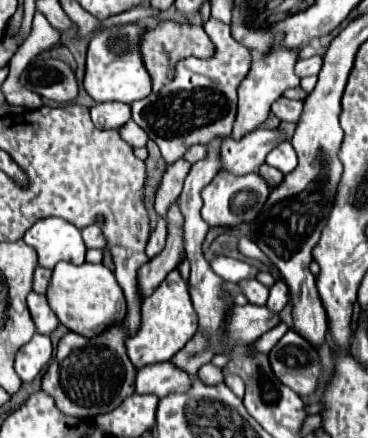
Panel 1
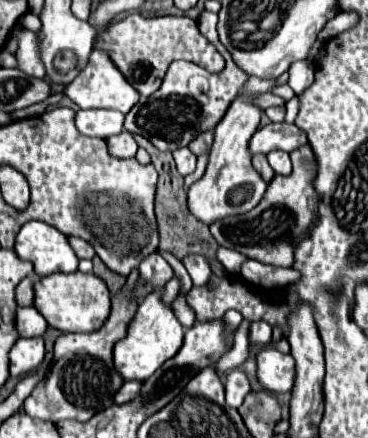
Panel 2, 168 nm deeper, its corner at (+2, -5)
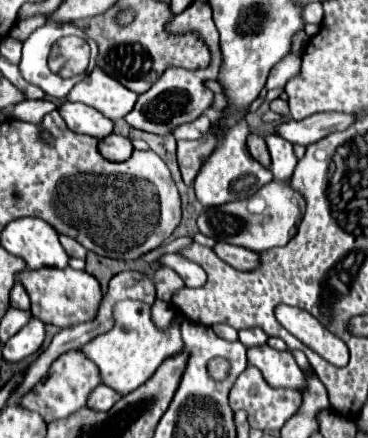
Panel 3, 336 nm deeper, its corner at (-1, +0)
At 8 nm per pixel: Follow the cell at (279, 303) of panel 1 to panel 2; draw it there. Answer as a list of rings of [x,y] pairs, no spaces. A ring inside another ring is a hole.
[[[253,322],[249,326],[249,346],[267,346],[271,342],[271,326],[267,322]]]

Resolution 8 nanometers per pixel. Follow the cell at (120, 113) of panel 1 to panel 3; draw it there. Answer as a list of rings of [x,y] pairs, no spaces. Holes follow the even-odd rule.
[[[64,101],[58,107],[58,111],[64,117],[66,125],[76,133],[104,139],[114,129],[114,121],[110,121],[108,117],[102,117],[102,113],[98,113],[96,109],[90,109],[88,105],[82,105],[82,103]]]

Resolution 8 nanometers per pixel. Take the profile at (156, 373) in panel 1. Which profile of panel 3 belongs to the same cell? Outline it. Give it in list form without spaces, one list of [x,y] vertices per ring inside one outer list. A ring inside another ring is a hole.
[[[98,385],[98,387],[92,391],[90,399],[88,399],[88,407],[90,407],[90,409],[98,409],[98,411],[106,411],[106,409],[110,409],[120,397],[122,397],[122,395],[114,393],[114,389],[110,389],[108,385]]]

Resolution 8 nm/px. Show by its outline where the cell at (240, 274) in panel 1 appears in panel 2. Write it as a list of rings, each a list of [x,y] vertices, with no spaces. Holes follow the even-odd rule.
[[[189,254],[187,258],[181,258],[183,266],[187,268],[191,280],[193,280],[193,286],[203,286],[207,284],[207,278],[211,276],[211,268],[207,264],[207,260],[199,254]]]

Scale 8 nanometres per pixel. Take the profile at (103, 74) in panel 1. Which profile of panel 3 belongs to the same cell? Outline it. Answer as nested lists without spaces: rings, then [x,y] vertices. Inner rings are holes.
[[[98,65],[90,73],[86,73],[86,77],[68,93],[68,101],[90,105],[112,121],[130,113],[136,99],[136,93],[126,89],[120,81],[114,81],[114,77],[104,73]]]

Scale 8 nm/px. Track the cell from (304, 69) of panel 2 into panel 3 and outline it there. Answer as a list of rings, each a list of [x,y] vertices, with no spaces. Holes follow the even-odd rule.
[[[296,51],[290,53],[290,57],[284,57],[284,61],[278,63],[270,71],[270,77],[268,77],[268,83],[266,83],[265,88],[267,90],[282,89],[292,77],[296,77],[300,73],[300,67],[302,67],[300,55]]]

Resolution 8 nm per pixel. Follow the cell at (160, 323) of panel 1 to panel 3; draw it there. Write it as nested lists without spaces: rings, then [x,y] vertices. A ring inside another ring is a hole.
[[[120,301],[114,307],[116,325],[102,337],[96,337],[94,341],[82,347],[86,357],[98,365],[104,379],[102,383],[110,385],[114,391],[122,395],[128,395],[130,391],[138,389],[138,385],[146,383],[154,375],[154,371],[160,367],[164,359],[184,349],[180,327],[170,323],[168,329],[158,329],[152,321],[150,309],[152,305],[140,301]]]

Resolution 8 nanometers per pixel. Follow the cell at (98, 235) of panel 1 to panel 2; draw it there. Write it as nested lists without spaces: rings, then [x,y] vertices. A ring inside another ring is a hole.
[[[69,238],[69,244],[71,244],[73,252],[77,254],[77,258],[87,258],[87,260],[91,260],[91,258],[95,256],[95,250],[91,248],[91,244],[85,242],[85,240],[81,240],[81,238]]]

